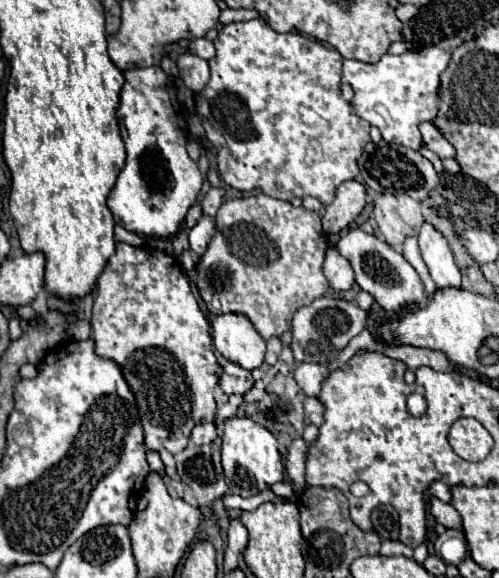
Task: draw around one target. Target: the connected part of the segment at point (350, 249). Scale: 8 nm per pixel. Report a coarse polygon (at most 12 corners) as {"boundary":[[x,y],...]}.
{"boundary":[[360,227],[338,253],[388,313],[426,299],[404,255]]}

